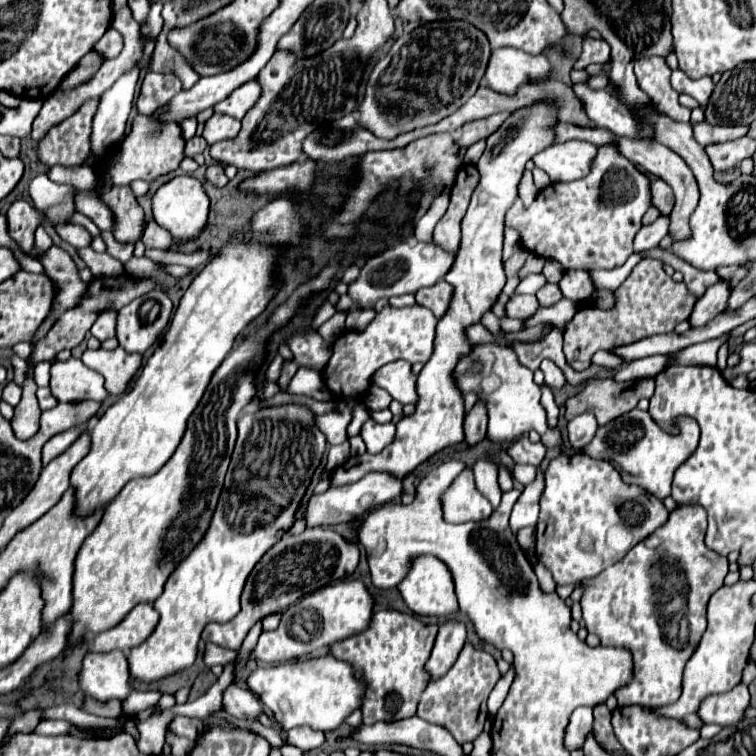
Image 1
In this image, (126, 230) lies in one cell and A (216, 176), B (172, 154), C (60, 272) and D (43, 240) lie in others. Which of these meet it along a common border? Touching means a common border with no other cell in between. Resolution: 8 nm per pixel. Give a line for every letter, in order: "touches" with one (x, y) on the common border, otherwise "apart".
A: apart
B: touches (121, 185)
C: apart
D: apart

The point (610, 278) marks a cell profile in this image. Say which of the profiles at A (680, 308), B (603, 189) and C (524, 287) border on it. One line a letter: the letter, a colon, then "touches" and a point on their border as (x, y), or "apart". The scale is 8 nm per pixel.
A: touches (628, 275)
B: touches (611, 267)
C: apart

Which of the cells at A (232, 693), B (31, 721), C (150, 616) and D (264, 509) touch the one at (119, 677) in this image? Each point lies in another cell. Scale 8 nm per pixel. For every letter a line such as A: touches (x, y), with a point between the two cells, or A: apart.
A: apart
B: apart
C: touches (107, 651)
D: touches (128, 670)

